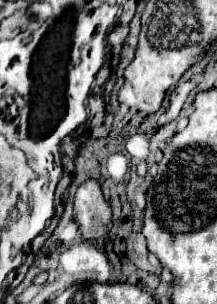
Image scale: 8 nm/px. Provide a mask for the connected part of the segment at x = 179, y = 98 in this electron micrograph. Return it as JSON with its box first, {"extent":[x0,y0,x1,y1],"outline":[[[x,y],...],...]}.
{"extent":[157,81,195,127],"outline":[[[189,81],[189,83],[181,83],[181,85],[175,87],[175,91],[169,95],[169,107],[167,107],[167,111],[159,117],[157,127],[163,127],[163,125],[167,125],[167,123],[171,123],[171,121],[177,119],[181,107],[183,107],[183,103],[187,101],[187,95],[189,95],[189,91],[191,91],[193,87],[195,87],[195,85],[193,85],[191,81]]]}

